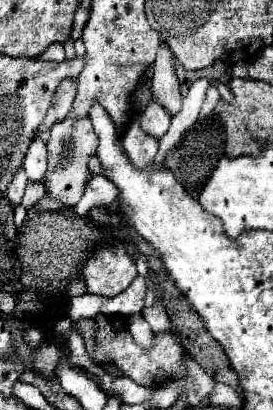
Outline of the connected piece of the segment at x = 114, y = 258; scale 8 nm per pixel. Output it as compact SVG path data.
M110 242L98 248L82 268L90 294L112 298L126 290L136 274L134 260L126 254L126 246Z

